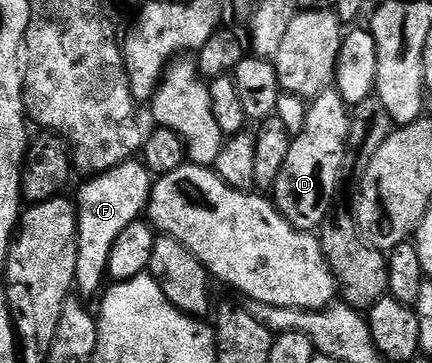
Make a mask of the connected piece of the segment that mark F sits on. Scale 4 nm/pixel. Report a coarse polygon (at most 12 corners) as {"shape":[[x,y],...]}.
{"shape":[[133,159],[87,178],[78,210],[75,290],[103,290],[112,245],[149,206]]}

